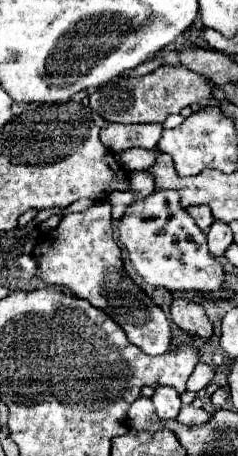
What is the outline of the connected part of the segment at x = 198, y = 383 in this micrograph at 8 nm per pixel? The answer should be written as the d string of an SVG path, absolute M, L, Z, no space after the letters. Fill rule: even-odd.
M199 362L199 364L195 366L195 370L193 370L193 374L191 374L189 380L187 380L187 390L189 390L189 392L199 392L199 390L205 388L213 378L215 378L215 368L209 366L209 364Z

